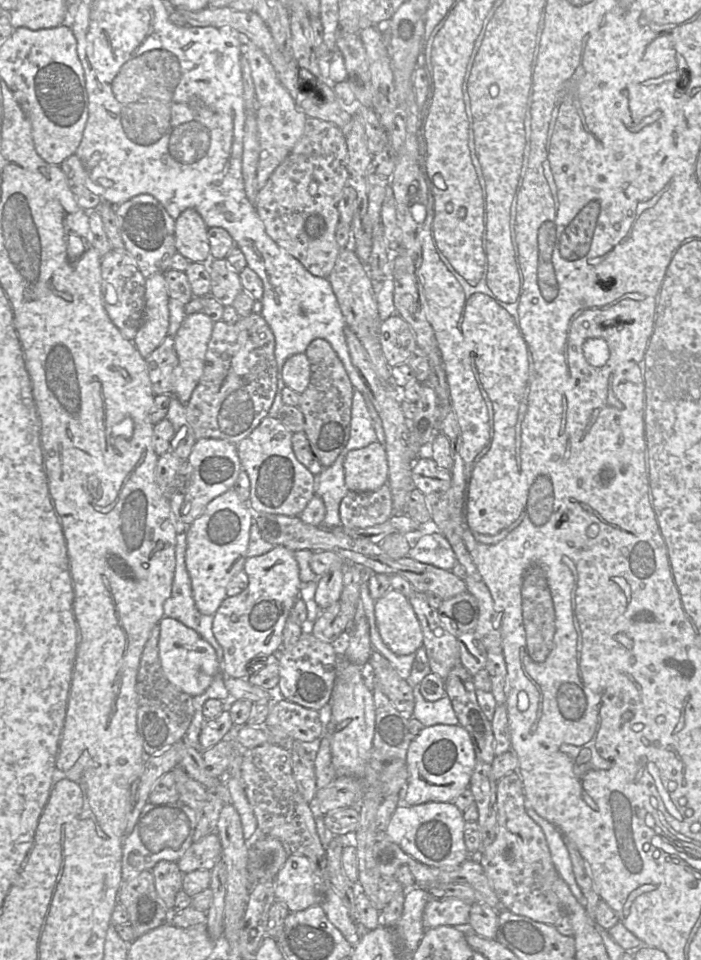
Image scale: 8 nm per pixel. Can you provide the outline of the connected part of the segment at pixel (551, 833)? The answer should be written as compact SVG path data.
M528 806L527 814L543 830L555 869L566 882L577 901L585 907L586 899L575 880L569 850L562 836L549 821Z

